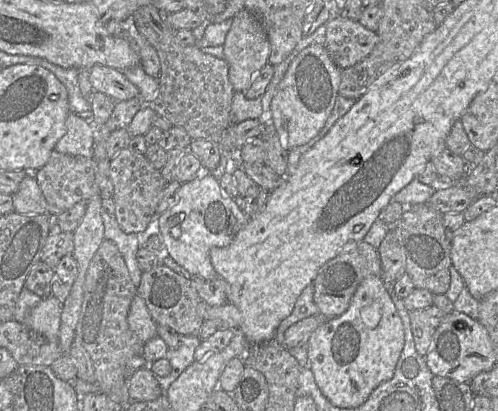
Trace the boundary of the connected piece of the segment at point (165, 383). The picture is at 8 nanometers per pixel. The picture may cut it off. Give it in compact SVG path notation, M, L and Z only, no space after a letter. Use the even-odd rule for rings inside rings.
M196 335L179 336L179 344L173 350L168 350L167 359L171 364L171 372L166 377L158 378L163 393L179 377L179 375L194 362L194 353L201 340Z

